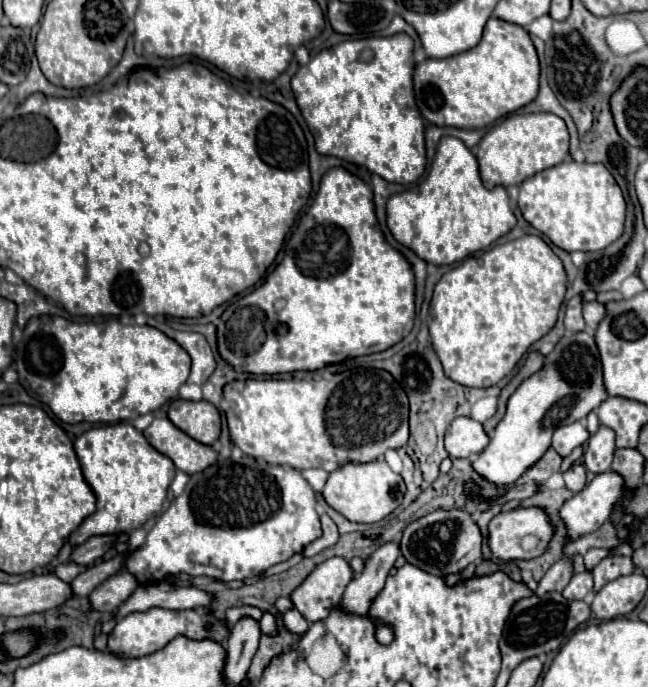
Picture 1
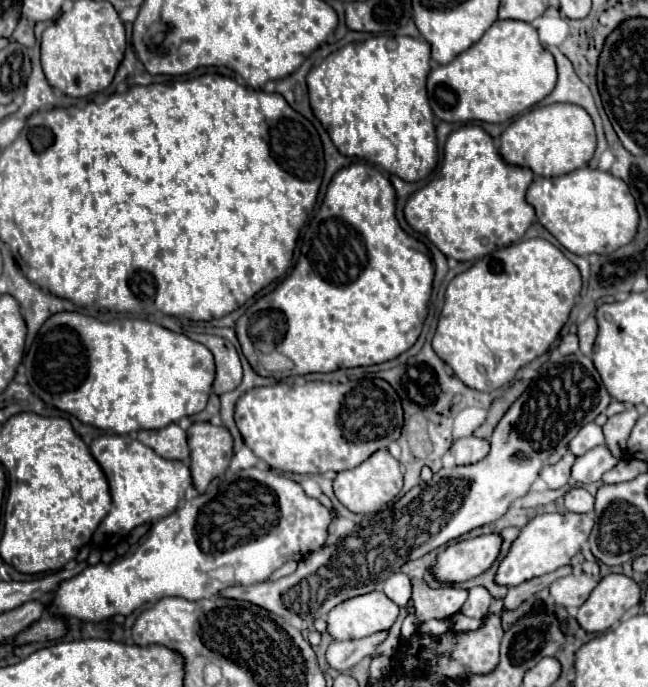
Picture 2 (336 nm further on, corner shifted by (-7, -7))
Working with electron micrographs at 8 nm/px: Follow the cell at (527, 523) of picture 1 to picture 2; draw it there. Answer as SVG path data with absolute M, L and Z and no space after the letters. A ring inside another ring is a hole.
M487 533L473 539L463 539L449 545L435 563L435 575L439 581L461 583L485 573L501 553L503 537L499 533Z

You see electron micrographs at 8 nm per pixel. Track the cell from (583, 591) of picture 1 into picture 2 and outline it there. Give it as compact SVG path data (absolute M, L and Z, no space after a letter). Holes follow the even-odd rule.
M571 573L571 575L561 577L555 583L551 583L549 589L551 589L551 595L553 595L557 605L561 605L561 607L581 607L589 599L593 587L597 587L595 579L591 579L583 573L581 575Z

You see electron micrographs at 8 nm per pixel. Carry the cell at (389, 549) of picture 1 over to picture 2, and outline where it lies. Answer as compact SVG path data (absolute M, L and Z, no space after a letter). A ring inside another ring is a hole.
M381 631L355 641L333 641L327 649L327 663L337 671L345 671L357 665L363 657L375 655L375 649L387 639L387 635L389 631Z

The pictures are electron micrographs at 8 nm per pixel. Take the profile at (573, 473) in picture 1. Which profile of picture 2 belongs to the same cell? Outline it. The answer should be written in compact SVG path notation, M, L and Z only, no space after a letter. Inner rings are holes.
M573 487L565 495L565 507L573 513L591 513L593 511L593 495L583 487Z

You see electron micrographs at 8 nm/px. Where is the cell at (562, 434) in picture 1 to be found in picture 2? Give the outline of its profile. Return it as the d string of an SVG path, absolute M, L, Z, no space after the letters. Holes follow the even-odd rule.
M587 423L585 427L581 427L581 431L569 441L569 451L579 457L579 455L585 455L587 451L591 451L593 447L599 447L603 445L603 431L599 425L595 423Z

